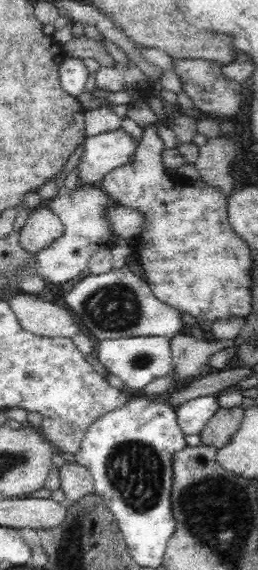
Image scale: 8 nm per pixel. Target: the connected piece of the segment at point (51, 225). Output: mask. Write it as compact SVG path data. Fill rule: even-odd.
M48 208L28 213L23 227L18 231L18 244L27 252L36 253L50 241L62 235L62 222Z

